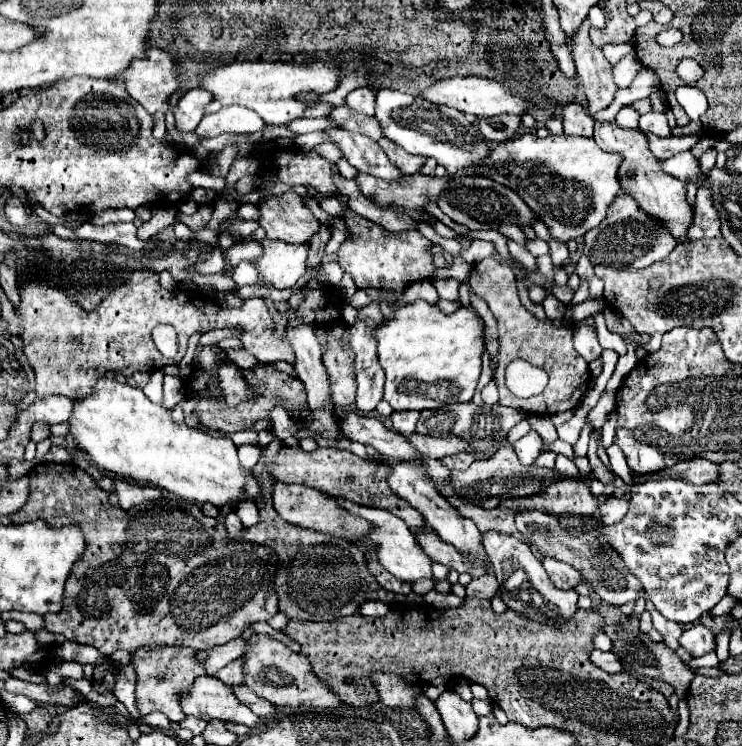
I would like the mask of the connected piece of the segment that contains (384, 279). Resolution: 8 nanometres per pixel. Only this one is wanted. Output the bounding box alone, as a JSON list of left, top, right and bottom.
[337,211,437,293]

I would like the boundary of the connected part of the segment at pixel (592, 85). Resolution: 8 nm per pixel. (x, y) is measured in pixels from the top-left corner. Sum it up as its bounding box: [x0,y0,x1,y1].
[571,21,618,115]

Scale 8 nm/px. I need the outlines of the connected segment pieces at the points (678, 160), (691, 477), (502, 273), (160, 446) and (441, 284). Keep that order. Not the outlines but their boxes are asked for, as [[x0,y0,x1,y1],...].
[[661,151,703,185],[641,457,719,485],[471,257,589,415],[71,377,261,509],[435,279,460,301]]

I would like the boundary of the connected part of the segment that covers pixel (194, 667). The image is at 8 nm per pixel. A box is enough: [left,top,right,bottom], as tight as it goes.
[131,645,207,723]

